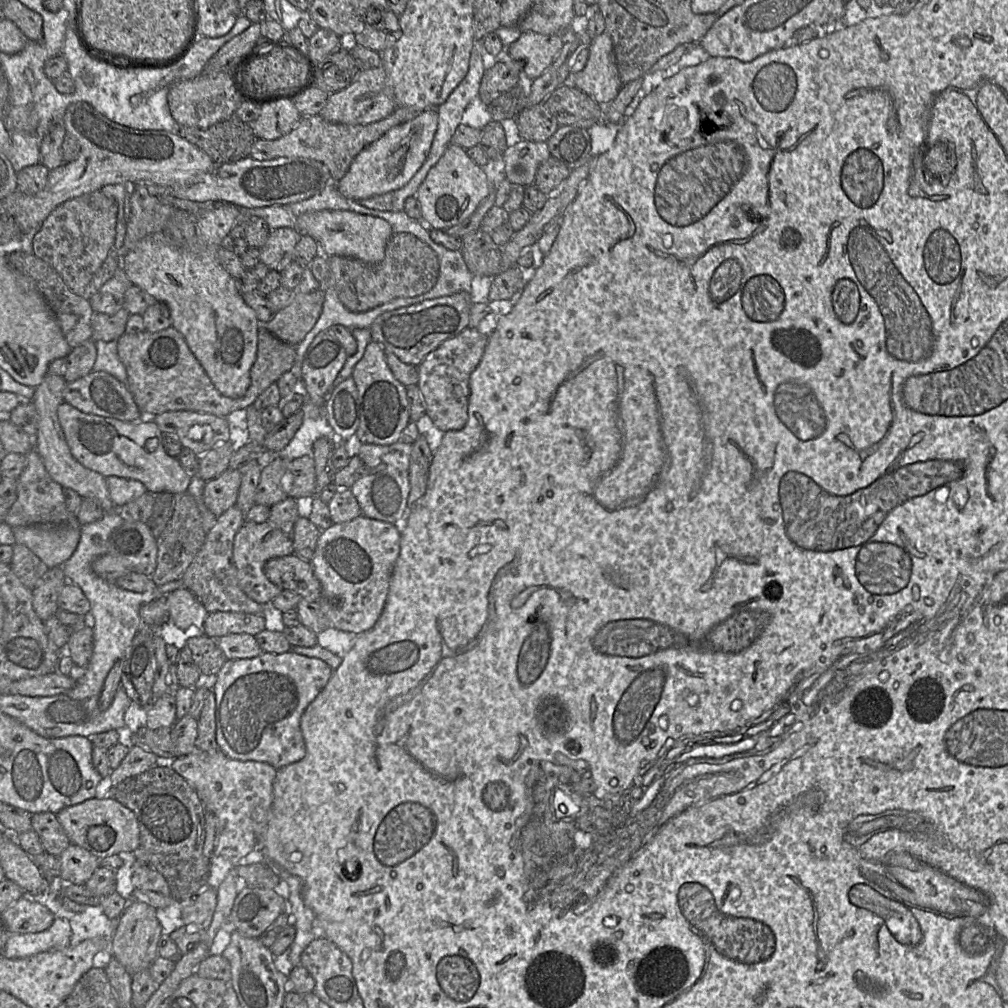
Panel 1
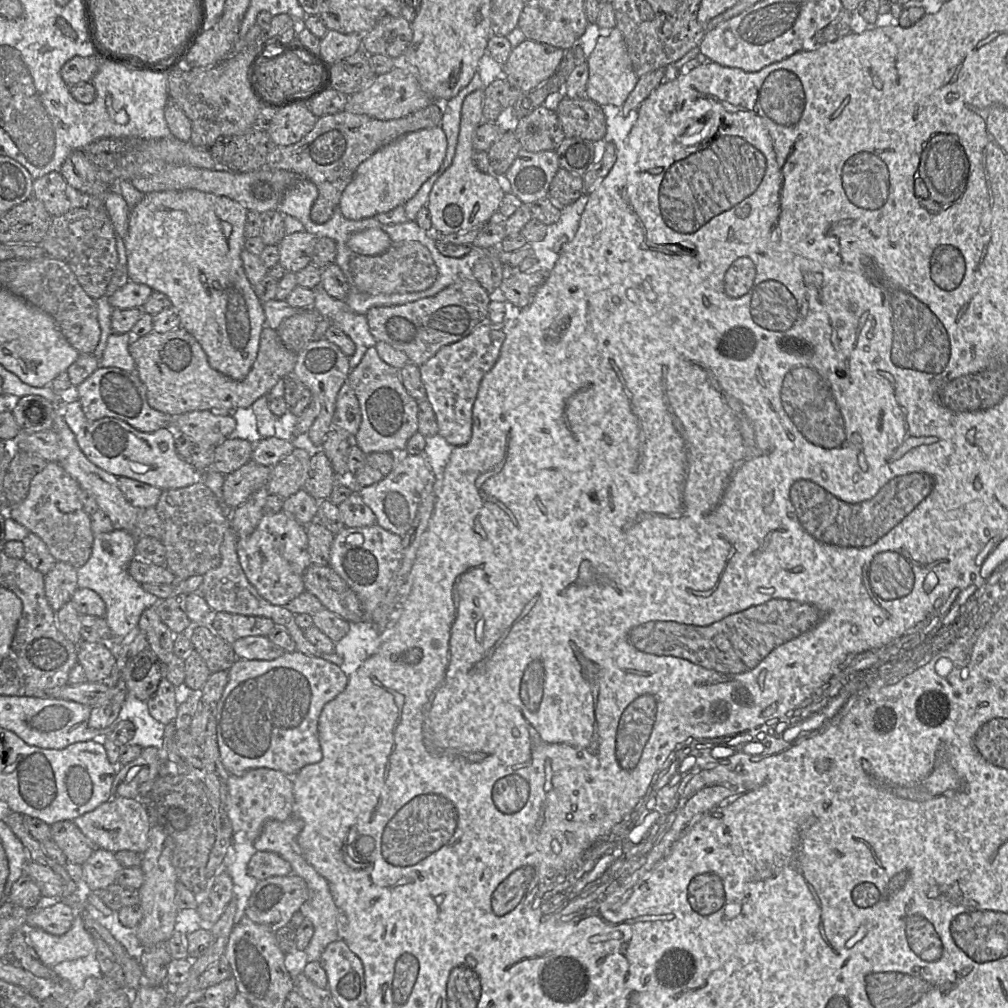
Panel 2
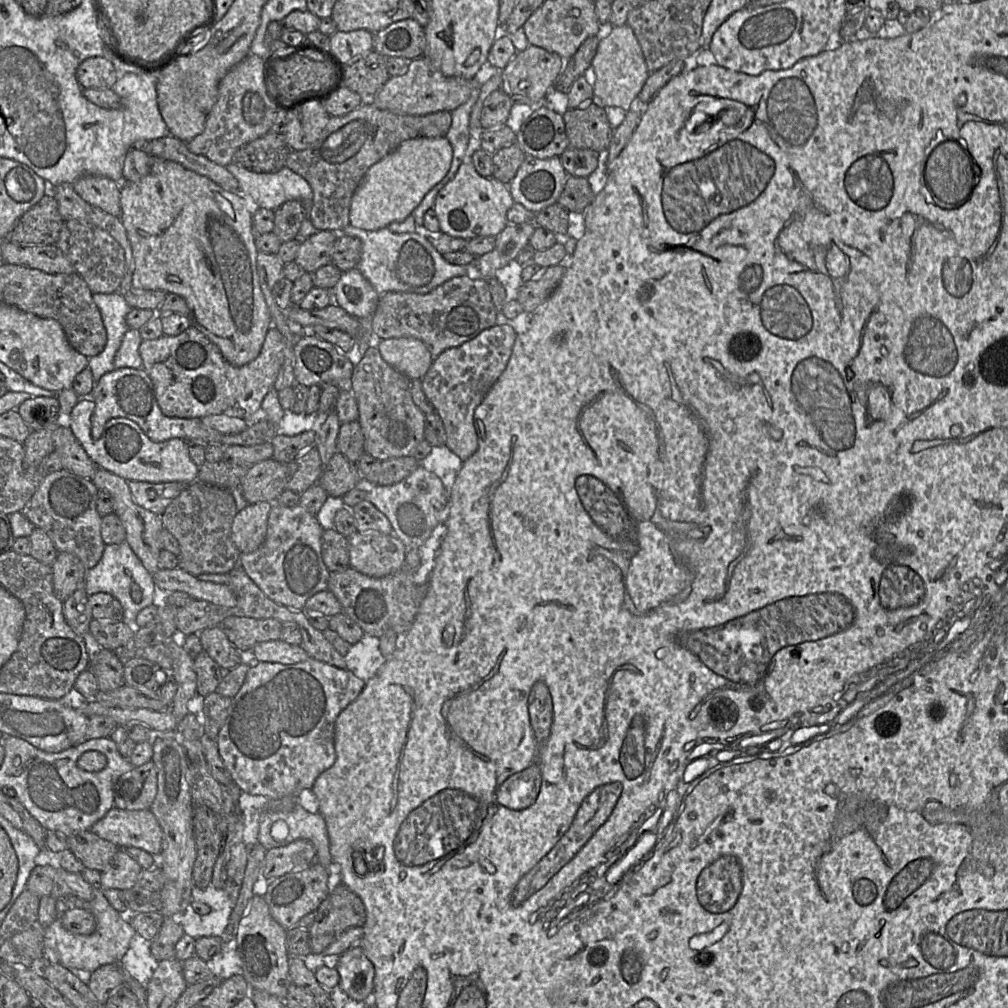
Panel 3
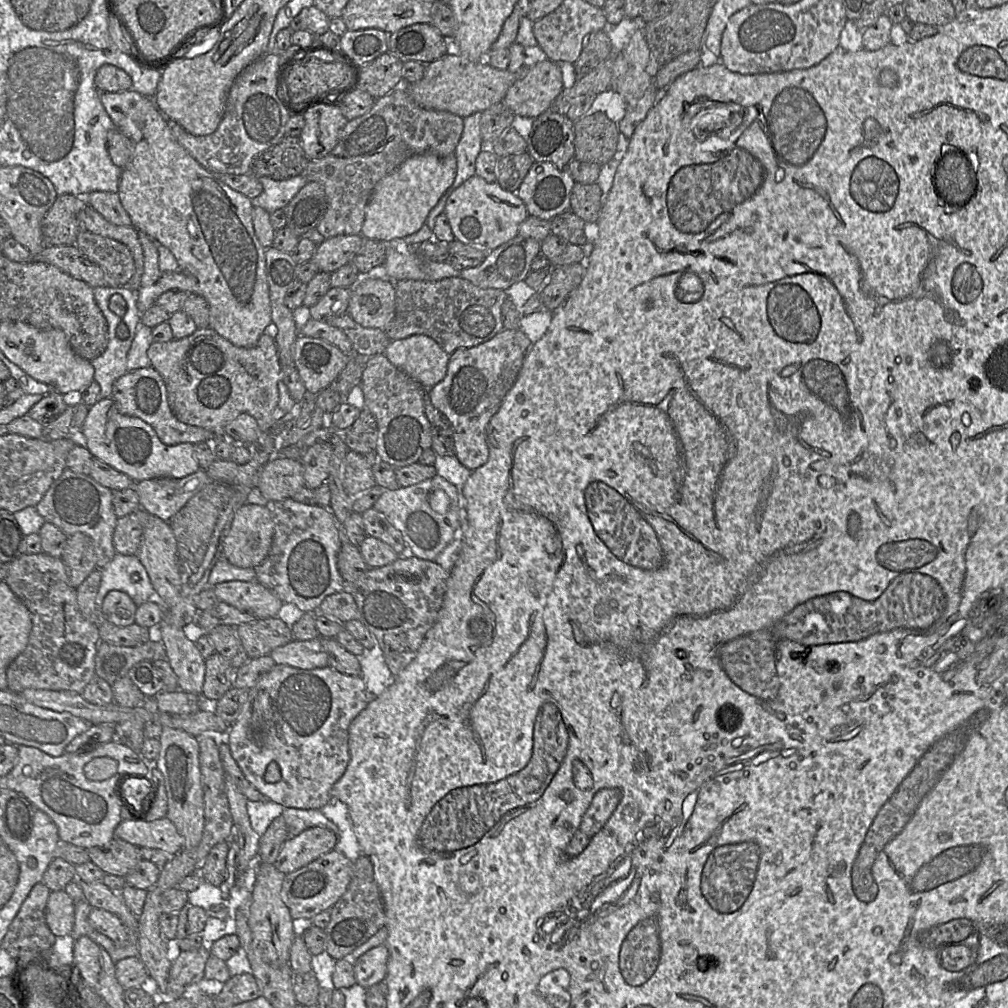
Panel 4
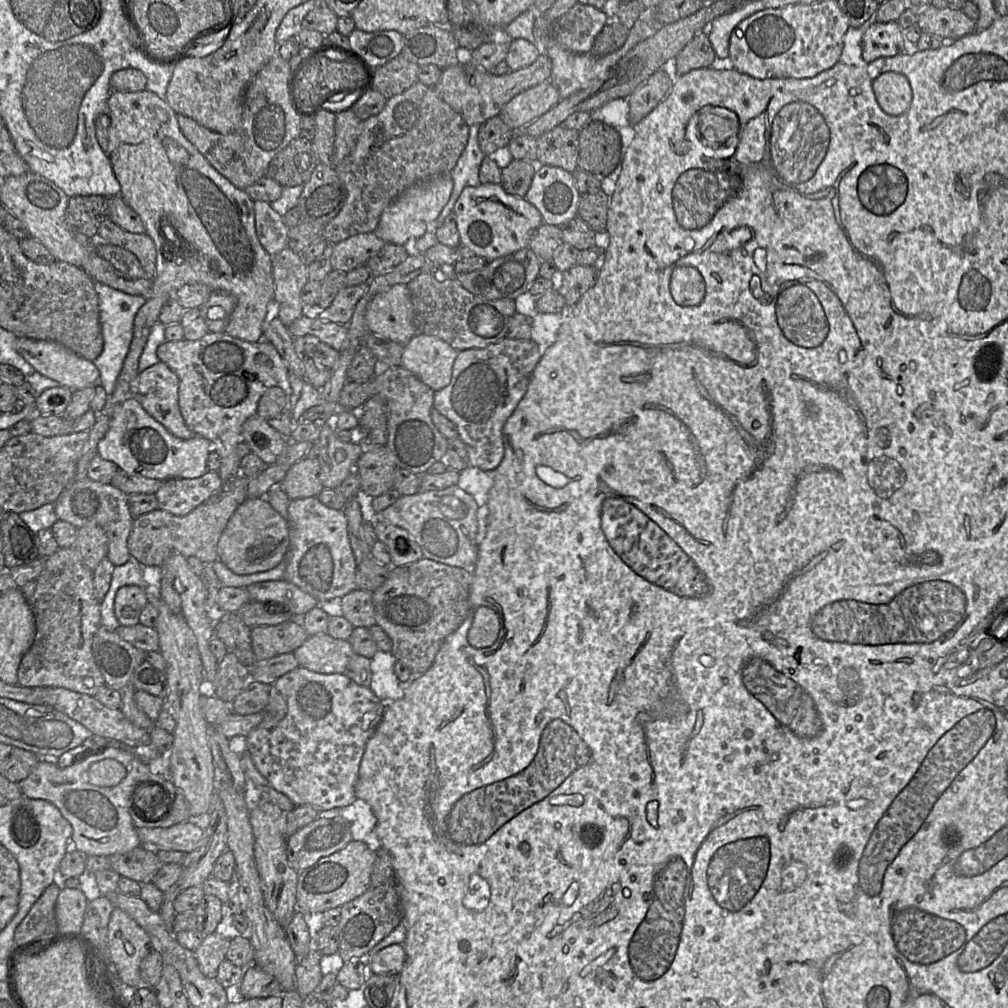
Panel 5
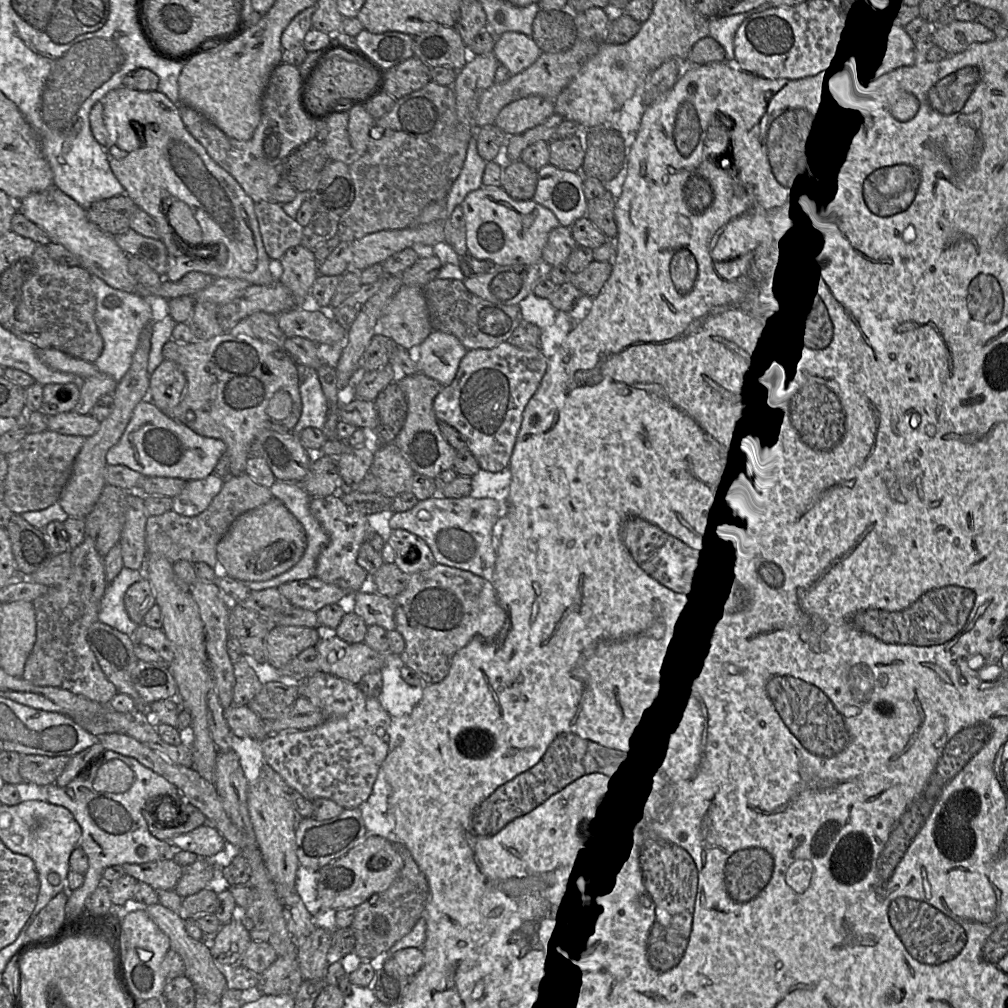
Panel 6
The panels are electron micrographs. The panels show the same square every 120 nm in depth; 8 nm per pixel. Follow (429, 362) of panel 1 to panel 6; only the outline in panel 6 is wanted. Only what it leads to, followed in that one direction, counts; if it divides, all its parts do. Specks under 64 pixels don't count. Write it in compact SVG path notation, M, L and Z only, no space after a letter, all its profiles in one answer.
M507 341L494 348L468 350L452 383L434 399L435 416L439 422L445 422L460 432L481 469L492 472L505 470L509 467L525 407L538 389L547 367L548 358L540 349L520 349Z

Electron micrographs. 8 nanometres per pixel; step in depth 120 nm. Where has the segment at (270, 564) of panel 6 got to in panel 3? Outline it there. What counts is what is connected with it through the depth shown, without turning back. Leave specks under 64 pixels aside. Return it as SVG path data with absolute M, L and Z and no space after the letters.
M271 502L250 503L233 520L231 536L241 554L257 550L265 540Z

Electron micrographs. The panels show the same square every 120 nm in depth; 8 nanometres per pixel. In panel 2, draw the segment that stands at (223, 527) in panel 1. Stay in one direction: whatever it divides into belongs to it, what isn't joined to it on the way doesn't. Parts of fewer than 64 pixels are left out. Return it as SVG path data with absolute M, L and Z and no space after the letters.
M230 527L224 534L223 542L220 547L221 562L219 566L209 570L203 575L202 584L200 584L195 593L204 598L213 612L226 612L244 616L262 616L272 619L275 624L286 628L295 642L296 651L305 655L321 658L320 656L323 652L320 652L305 638L303 629L301 629L295 621L295 615L285 606L274 605L265 600L248 581L236 552L237 541L237 533Z

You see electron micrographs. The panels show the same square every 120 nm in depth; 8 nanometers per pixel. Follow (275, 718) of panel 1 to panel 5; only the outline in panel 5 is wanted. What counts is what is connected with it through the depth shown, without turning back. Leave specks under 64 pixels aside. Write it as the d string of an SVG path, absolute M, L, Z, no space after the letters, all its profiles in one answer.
M297 667L296 669L284 674L276 682L274 682L271 685L270 696L272 690L279 692L286 701L287 713L274 728L254 728L246 736L247 753L258 772L268 780L272 788L286 795L294 804L294 806L309 805L320 812L337 807L348 806L355 802L357 799L355 795L355 784L358 779L360 762L368 740L373 735L382 719L385 705L368 687L358 685L344 674L322 674L313 672L303 667Z

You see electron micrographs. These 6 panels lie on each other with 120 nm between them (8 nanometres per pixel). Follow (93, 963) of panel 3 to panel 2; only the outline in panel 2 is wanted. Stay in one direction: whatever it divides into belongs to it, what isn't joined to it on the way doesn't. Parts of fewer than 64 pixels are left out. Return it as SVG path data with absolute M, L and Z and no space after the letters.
M78 915L65 934L53 935L37 927L26 926L25 935L42 963L49 967L96 954L94 938Z

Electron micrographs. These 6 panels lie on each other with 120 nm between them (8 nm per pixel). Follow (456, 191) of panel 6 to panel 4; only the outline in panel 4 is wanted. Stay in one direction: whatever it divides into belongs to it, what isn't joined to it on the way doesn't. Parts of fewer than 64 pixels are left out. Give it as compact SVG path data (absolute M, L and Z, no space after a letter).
M476 112L463 118L463 132L454 152L457 163L456 176L452 185L444 192L425 221L431 229L434 228L436 218L444 212L446 201L453 191L475 175L477 156L484 149L480 128L481 116L482 112Z

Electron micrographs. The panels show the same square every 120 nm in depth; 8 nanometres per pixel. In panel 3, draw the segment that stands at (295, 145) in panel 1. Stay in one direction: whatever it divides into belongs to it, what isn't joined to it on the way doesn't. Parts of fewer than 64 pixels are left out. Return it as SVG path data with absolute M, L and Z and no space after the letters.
M365 101L346 115L331 116L320 138L305 150L292 150L285 163L285 167L302 176L309 183L313 191L310 213L312 225L321 231L341 232L350 225L351 199L367 170L394 151L405 140L417 137L445 137L451 122L452 115L450 111L443 110L421 116L396 114L379 109L369 101Z

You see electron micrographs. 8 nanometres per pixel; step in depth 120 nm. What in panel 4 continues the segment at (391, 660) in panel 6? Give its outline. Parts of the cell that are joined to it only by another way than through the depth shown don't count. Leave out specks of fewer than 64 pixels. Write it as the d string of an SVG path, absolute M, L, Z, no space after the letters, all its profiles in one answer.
M376 644L372 649L365 649L361 655L356 656L361 666L361 678L364 681L367 690L377 697L384 692L395 681L395 676L389 670L385 662L385 653L380 648L379 644Z

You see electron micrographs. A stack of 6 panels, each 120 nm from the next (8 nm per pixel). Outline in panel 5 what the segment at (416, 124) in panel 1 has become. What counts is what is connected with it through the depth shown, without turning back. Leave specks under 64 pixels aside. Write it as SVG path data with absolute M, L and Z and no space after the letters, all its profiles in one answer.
M450 173L440 175L406 189L382 213L374 234L385 243L404 245L410 238L420 238L431 227L447 204L453 188Z

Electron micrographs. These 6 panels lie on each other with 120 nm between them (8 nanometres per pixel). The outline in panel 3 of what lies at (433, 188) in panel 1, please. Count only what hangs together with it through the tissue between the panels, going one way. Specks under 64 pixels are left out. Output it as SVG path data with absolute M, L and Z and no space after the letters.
M502 72L495 74L482 84L477 101L473 105L469 119L469 143L455 176L438 192L434 210L439 221L440 231L452 237L470 240L478 236L498 236L508 224L506 215L515 202L508 185L495 177L481 176L475 169L472 156L481 149L483 132L481 113L485 98L493 91L502 89Z

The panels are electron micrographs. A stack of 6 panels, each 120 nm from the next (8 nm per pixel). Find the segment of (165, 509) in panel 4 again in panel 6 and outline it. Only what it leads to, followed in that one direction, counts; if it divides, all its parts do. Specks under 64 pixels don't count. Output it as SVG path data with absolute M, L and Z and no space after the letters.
M213 473L204 479L187 481L183 490L173 498L172 511L187 517L200 514L220 492L224 481Z

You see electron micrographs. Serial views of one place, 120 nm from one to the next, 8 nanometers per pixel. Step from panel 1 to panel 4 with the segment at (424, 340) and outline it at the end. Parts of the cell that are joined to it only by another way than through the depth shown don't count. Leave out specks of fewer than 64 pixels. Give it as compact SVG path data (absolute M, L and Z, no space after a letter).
M449 277L438 281L401 280L395 283L395 294L395 315L384 331L391 341L411 335L426 335L446 353L452 354L457 349L486 342L503 329L501 308L508 297L504 290L480 288L461 277Z

